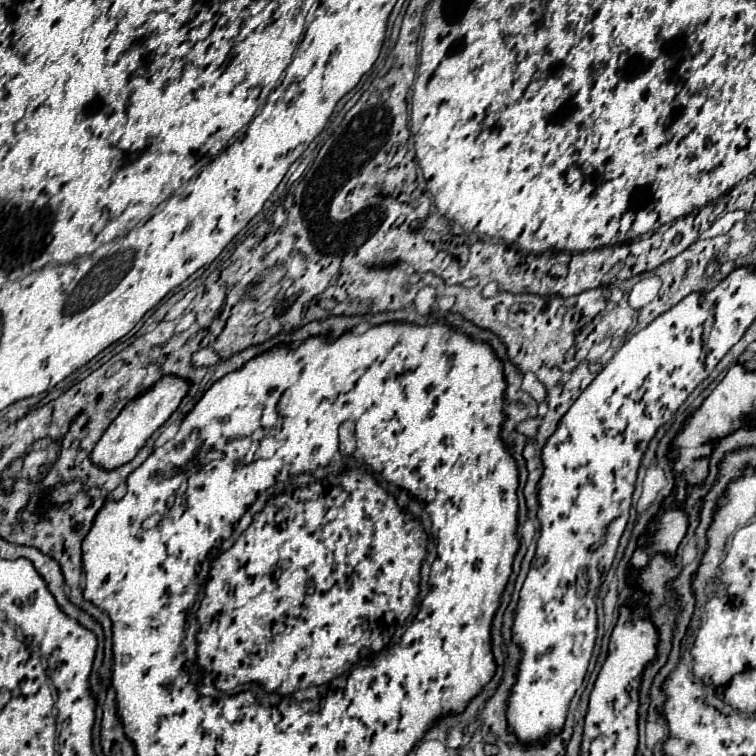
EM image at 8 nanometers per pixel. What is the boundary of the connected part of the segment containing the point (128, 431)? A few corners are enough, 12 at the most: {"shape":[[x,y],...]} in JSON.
{"shape":[[162,376],[124,406],[90,460],[130,462],[170,418],[190,380]]}

